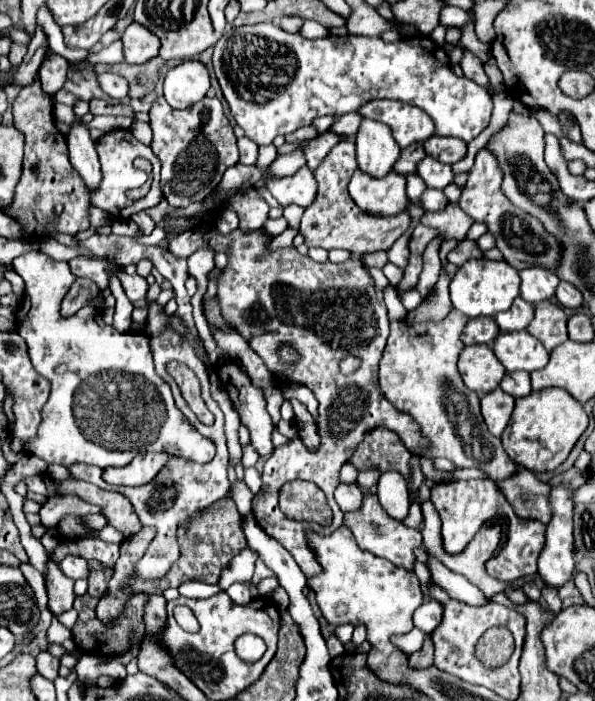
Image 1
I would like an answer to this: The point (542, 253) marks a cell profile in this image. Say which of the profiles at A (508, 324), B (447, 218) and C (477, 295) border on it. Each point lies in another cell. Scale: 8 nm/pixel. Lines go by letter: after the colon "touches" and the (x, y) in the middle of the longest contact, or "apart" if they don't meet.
A: apart
B: touches (464, 212)
C: touches (510, 264)

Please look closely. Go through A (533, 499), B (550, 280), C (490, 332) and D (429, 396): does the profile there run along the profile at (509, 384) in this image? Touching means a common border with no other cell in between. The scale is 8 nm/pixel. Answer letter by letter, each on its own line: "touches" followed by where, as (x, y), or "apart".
A: apart
B: apart
C: apart
D: apart

